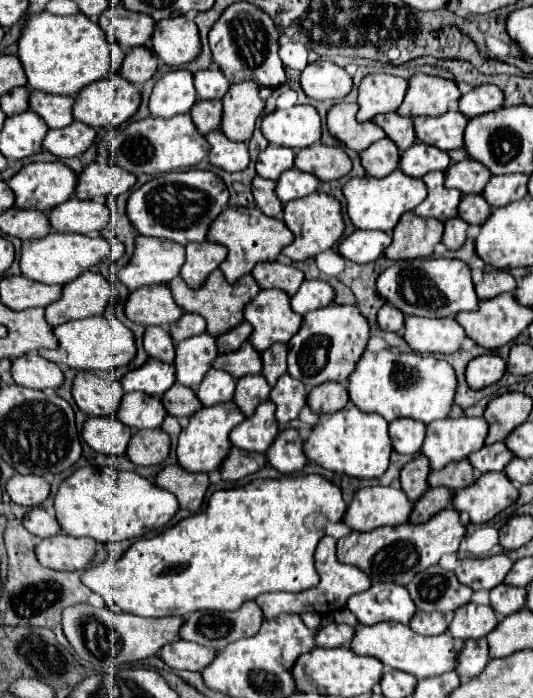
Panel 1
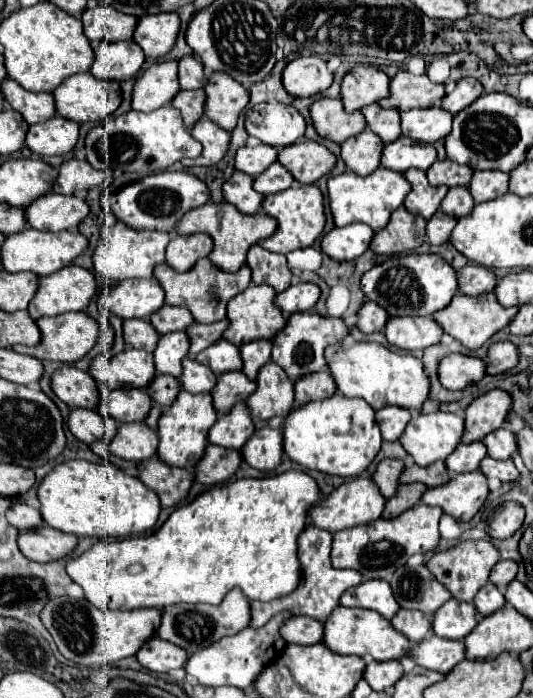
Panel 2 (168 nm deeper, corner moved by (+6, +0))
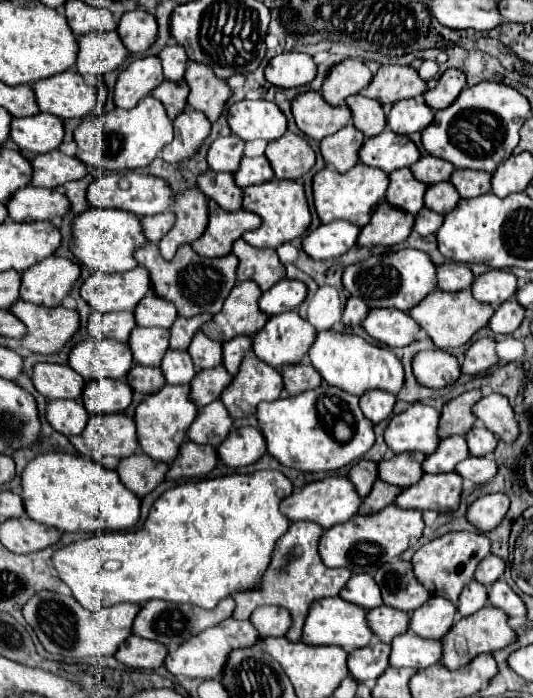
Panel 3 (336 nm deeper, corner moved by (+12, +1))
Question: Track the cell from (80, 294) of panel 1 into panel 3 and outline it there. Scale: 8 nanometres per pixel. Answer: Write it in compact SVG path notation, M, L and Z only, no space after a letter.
M50 256L48 260L40 260L34 268L24 270L20 276L20 298L24 302L54 308L60 306L64 296L68 296L70 288L78 280L80 266L68 258Z

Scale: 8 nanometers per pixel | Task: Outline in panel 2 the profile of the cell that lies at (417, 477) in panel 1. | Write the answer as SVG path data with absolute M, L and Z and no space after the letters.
M384 459L376 467L376 473L374 473L372 479L382 489L382 495L386 499L390 499L390 497L394 497L394 493L398 493L400 475L402 475L404 467L406 467L406 463L404 461L398 461L398 459Z

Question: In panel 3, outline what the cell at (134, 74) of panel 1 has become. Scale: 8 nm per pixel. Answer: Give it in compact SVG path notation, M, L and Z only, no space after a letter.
M88 32L78 36L76 72L82 76L104 76L106 72L118 70L128 58L128 50L116 32Z

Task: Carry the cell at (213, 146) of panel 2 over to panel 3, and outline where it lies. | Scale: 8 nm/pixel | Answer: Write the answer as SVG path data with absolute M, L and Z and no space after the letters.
M186 106L174 118L174 140L164 146L164 152L160 156L166 162L182 162L198 150L198 146L204 142L208 134L210 134L208 118L202 112Z

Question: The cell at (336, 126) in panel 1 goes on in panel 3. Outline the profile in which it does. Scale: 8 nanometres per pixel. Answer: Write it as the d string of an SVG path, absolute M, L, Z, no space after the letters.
M314 90L294 96L292 114L300 132L314 138L316 142L326 138L328 134L338 132L352 120L352 112L346 104L330 106L326 100L322 100L320 92Z

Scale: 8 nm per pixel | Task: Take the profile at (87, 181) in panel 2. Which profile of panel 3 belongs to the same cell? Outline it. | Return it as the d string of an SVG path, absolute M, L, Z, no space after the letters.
M58 148L46 154L38 154L32 158L32 186L40 188L56 188L70 180L80 180L86 176L84 164L74 158L62 154Z

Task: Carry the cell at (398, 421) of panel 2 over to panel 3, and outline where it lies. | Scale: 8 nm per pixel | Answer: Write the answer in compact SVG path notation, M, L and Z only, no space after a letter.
M370 390L364 396L360 396L360 408L364 412L364 416L368 416L374 424L378 424L380 420L388 418L392 414L396 396L392 396L390 392L384 390Z

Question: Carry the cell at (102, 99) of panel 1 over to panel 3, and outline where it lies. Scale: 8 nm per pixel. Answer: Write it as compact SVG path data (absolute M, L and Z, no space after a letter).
M74 68L32 84L32 90L40 112L54 114L62 120L84 118L96 106L96 88L86 84Z

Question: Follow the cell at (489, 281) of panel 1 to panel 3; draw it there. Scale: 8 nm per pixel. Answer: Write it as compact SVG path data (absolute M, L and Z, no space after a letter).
M446 262L442 266L436 266L436 288L442 292L460 292L472 286L474 274L468 266Z

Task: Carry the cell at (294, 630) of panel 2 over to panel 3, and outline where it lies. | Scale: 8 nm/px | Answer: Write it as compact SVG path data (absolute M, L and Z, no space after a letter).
M258 606L252 612L250 622L262 638L264 636L284 636L284 632L288 632L288 624L292 624L288 612L284 612L284 608L280 606Z

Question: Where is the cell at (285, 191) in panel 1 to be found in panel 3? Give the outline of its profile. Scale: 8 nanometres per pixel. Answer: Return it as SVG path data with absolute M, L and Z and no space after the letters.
M242 156L240 166L234 172L234 180L240 188L268 182L268 178L272 178L272 176L274 176L274 172L272 172L266 156L256 156L256 158Z

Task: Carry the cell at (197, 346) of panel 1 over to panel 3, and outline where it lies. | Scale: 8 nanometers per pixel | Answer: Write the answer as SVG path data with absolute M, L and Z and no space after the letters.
M136 326L128 338L132 358L142 366L160 366L164 352L170 348L166 328L142 328Z

